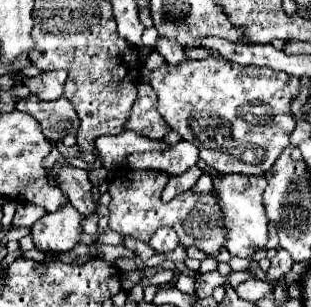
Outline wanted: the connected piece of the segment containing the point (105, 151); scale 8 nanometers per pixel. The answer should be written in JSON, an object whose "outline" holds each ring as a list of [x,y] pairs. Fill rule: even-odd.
{"outline":[[[123,131],[115,137],[107,135],[107,137],[99,137],[95,141],[95,147],[99,149],[101,157],[103,157],[103,165],[109,171],[115,171],[119,167],[119,163],[131,155],[131,153],[143,153],[143,151],[165,151],[171,145],[163,139],[155,141],[155,139],[147,139],[143,135],[137,135],[133,131]]]}

